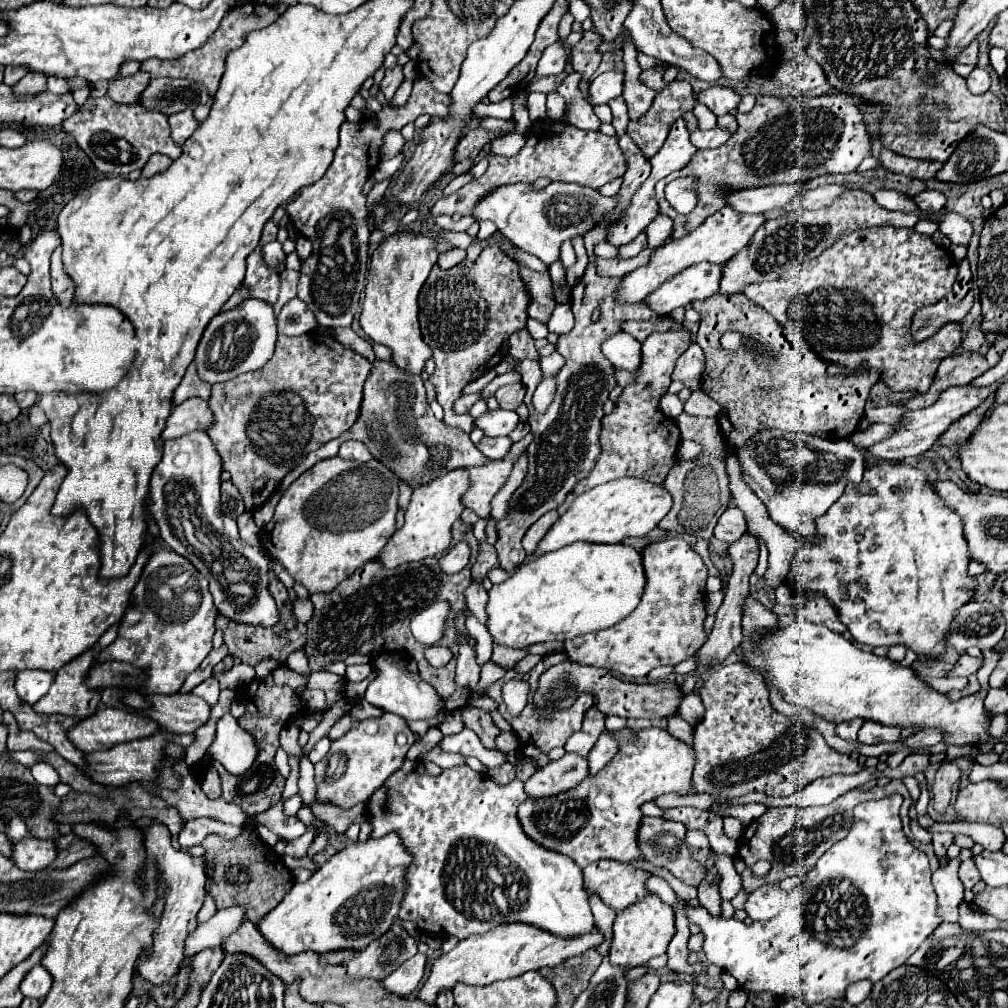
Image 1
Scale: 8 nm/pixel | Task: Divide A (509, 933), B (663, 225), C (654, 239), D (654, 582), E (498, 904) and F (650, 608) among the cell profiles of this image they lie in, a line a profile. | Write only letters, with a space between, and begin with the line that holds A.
A
B C
D F
E

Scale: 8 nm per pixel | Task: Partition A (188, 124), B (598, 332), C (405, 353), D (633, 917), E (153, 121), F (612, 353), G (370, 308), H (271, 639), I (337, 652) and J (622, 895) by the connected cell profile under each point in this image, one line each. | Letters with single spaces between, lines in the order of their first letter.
A
B
C G
D
E
F
H
I
J

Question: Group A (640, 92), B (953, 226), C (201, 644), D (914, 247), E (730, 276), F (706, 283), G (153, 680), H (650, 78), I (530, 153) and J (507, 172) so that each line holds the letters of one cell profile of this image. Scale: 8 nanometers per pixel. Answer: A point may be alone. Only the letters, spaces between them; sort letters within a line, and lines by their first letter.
A
B
C G
D
E
F
H
I J

